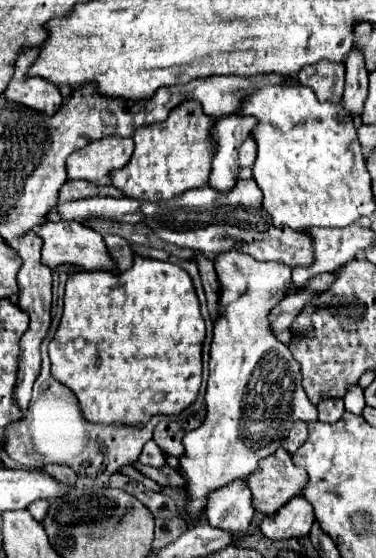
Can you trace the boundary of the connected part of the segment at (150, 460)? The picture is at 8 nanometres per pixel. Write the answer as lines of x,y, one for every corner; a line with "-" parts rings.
150,440
150,442
144,446
138,462
140,462
140,464
146,464
146,466
154,466
154,468
166,466
166,452
164,452
154,440

